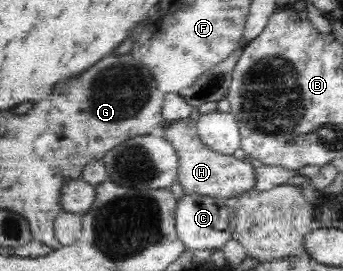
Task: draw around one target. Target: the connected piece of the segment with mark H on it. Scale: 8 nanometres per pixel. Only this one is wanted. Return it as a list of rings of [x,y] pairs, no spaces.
[[[188,117],[181,122],[173,122],[173,124],[165,126],[160,133],[171,142],[175,151],[177,151],[179,157],[177,177],[184,192],[212,196],[212,198],[224,201],[239,196],[246,190],[255,189],[255,166],[258,164],[250,159],[214,154],[214,152],[202,146],[196,130],[195,124]]]

